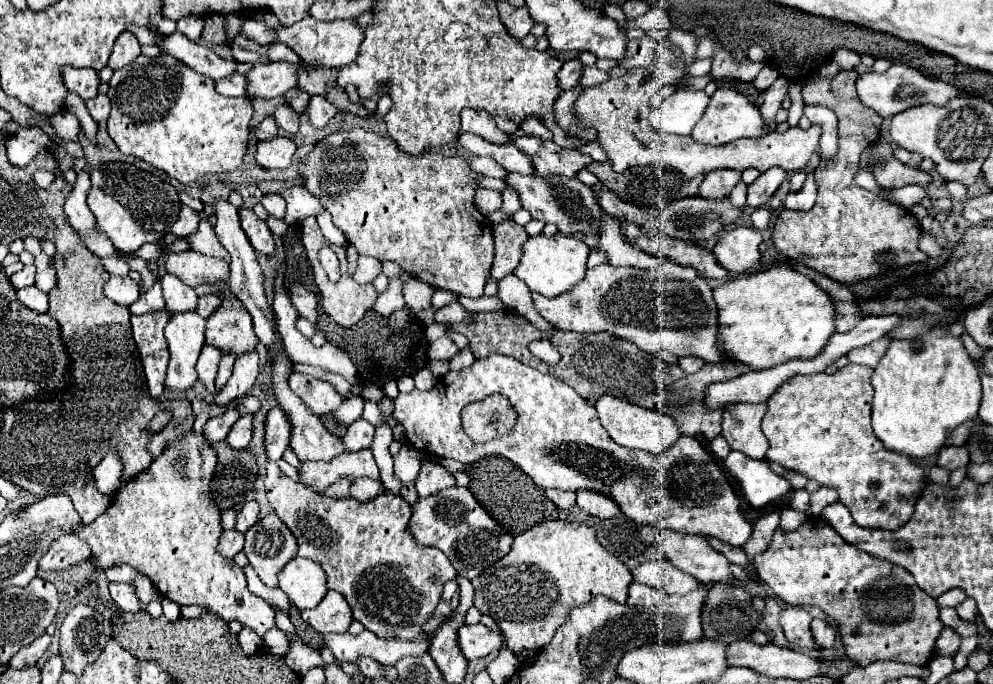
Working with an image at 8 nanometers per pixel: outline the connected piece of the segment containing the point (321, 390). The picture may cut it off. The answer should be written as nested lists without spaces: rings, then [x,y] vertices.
[[[292,373],[290,375],[290,387],[316,415],[332,413],[342,403],[342,395],[336,393],[330,383],[308,377],[308,375]]]

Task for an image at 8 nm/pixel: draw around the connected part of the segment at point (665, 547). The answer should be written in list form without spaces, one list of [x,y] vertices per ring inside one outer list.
[[[658,529],[656,543],[674,567],[694,575],[700,583],[732,583],[734,579],[730,573],[730,561],[722,553],[714,551],[700,535]]]

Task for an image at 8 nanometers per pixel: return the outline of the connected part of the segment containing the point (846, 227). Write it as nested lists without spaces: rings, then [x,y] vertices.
[[[840,71],[832,79],[811,77],[803,81],[802,97],[806,105],[820,105],[832,109],[838,117],[838,153],[832,161],[820,161],[814,171],[818,185],[818,199],[810,211],[782,211],[774,223],[774,249],[818,273],[854,285],[882,275],[888,269],[928,263],[928,255],[918,249],[920,227],[918,219],[904,207],[878,199],[874,193],[854,185],[860,155],[870,147],[882,129],[882,119],[864,107],[856,95],[856,71]]]

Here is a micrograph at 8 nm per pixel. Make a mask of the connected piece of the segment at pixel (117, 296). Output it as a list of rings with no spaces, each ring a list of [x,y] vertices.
[[[110,277],[110,281],[104,285],[104,295],[112,299],[118,305],[132,305],[140,293],[138,293],[138,283],[132,281],[130,277]]]

